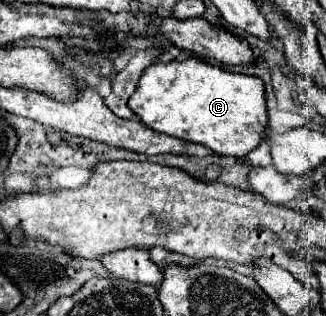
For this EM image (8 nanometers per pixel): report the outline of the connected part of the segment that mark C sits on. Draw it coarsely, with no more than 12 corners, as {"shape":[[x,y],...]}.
{"shape":[[198,58],[150,64],[128,104],[152,130],[244,158],[264,82]]}

